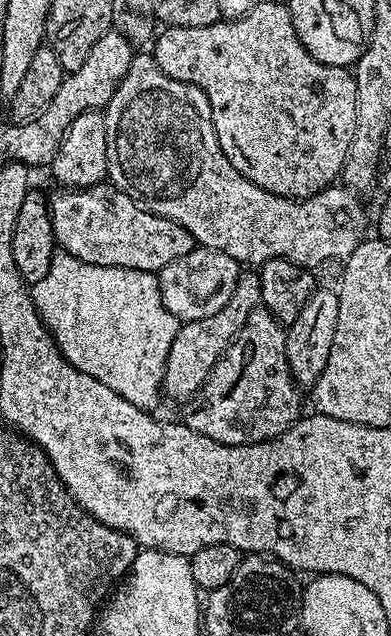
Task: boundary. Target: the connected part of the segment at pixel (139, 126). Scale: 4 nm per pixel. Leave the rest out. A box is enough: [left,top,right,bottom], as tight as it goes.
[103,53,359,268]

